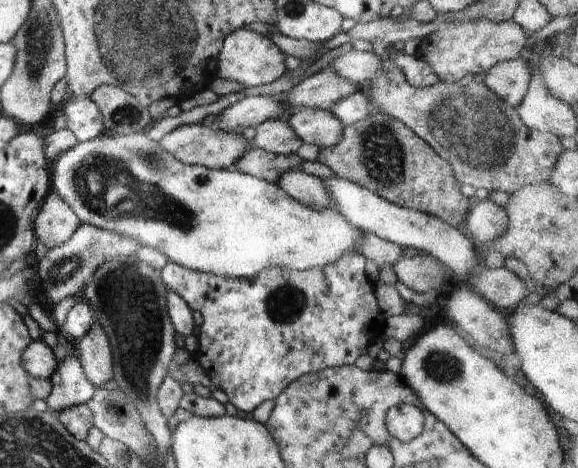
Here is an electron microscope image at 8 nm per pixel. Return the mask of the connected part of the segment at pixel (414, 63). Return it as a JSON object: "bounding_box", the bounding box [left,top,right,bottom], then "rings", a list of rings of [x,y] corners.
{"bounding_box":[388,47,440,88],"rings":[[[389,47],[388,53],[390,59],[396,64],[396,67],[403,73],[406,81],[412,87],[425,88],[440,83],[432,68],[417,55],[406,55],[403,51],[398,51],[394,47]]]}

